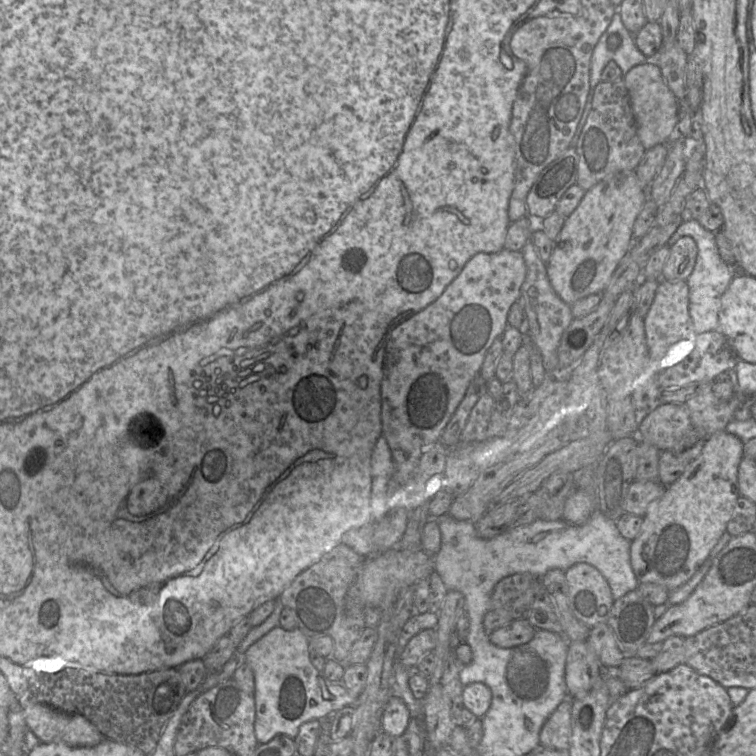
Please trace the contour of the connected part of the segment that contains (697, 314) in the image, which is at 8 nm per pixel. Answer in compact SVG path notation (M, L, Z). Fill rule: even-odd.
M698 220L683 221L671 236L666 246L671 248L682 237L691 237L698 246L698 257L694 270L687 280L689 286L689 312L697 335L718 331L721 298L736 276L735 268L725 263L716 244L715 233L705 229Z

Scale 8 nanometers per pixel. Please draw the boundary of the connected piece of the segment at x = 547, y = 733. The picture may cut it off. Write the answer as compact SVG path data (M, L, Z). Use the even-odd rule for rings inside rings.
M567 697L544 723L540 735L540 745L554 750L568 750L572 727L573 698Z

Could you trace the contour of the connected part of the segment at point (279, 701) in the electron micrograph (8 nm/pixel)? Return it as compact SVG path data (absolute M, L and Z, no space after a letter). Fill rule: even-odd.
M279 625L244 653L254 673L254 729L259 743L267 743L280 734L294 739L303 723L318 720L345 706L354 708L358 696L352 696L342 681L326 679L312 664L308 646L308 637L299 628L285 630Z

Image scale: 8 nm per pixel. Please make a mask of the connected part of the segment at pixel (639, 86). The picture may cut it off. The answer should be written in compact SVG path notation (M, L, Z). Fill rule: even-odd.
M651 60L633 67L623 81L628 90L637 134L646 150L658 144L670 144L676 135L678 123L678 100L668 87L660 68Z

